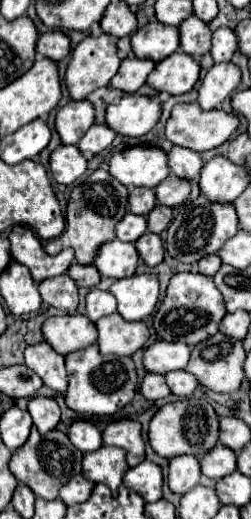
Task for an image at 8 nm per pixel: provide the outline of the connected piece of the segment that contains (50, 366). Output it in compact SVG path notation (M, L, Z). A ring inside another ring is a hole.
M47 342L33 344L33 346L29 346L25 350L25 364L51 390L61 392L61 394L67 390L67 374L65 374L63 356L59 356L57 352L53 352Z

